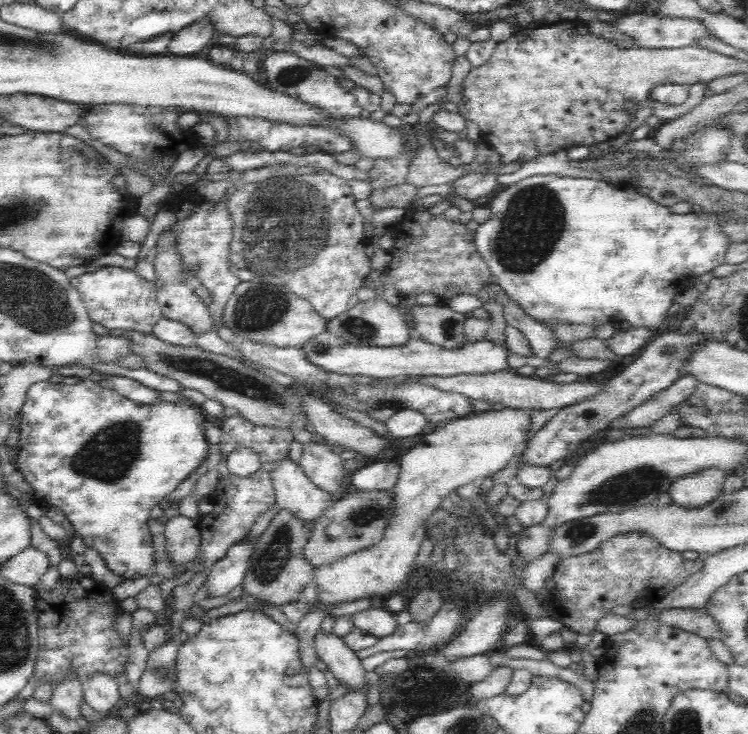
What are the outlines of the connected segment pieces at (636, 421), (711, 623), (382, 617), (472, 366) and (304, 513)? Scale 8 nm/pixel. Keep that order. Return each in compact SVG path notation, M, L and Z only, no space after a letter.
M683 374L669 388L658 392L651 400L617 419L609 428L620 430L654 426L658 420L662 420L674 408L685 403L689 395L694 393L696 386L697 379L694 376Z
M666 608L659 611L659 621L705 638L721 638L721 631L716 621L706 613L706 609L694 610L683 608Z
M387 608L357 612L353 614L353 622L355 629L366 631L380 639L392 636L400 626L396 614Z
M328 333L317 334L304 344L304 353L310 363L342 375L361 375L372 379L394 379L400 376L432 377L468 375L468 374L494 374L510 370L510 348L504 344L495 344L488 339L468 341L464 347L444 349L429 344L424 339L411 336L406 343L392 347L353 346L338 337Z
M286 456L274 462L270 477L278 508L289 508L300 520L315 522L322 510L332 502L332 496L317 488L304 469Z

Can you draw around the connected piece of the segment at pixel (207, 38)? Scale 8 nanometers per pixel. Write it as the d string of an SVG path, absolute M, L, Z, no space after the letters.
M202 20L179 30L170 44L166 46L166 54L183 57L198 54L207 44L213 44L214 29L210 20Z

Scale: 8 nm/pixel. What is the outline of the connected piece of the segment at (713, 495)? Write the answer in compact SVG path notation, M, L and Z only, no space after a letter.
M707 468L690 476L680 477L670 488L672 503L686 509L701 509L723 494L728 474L716 468Z

